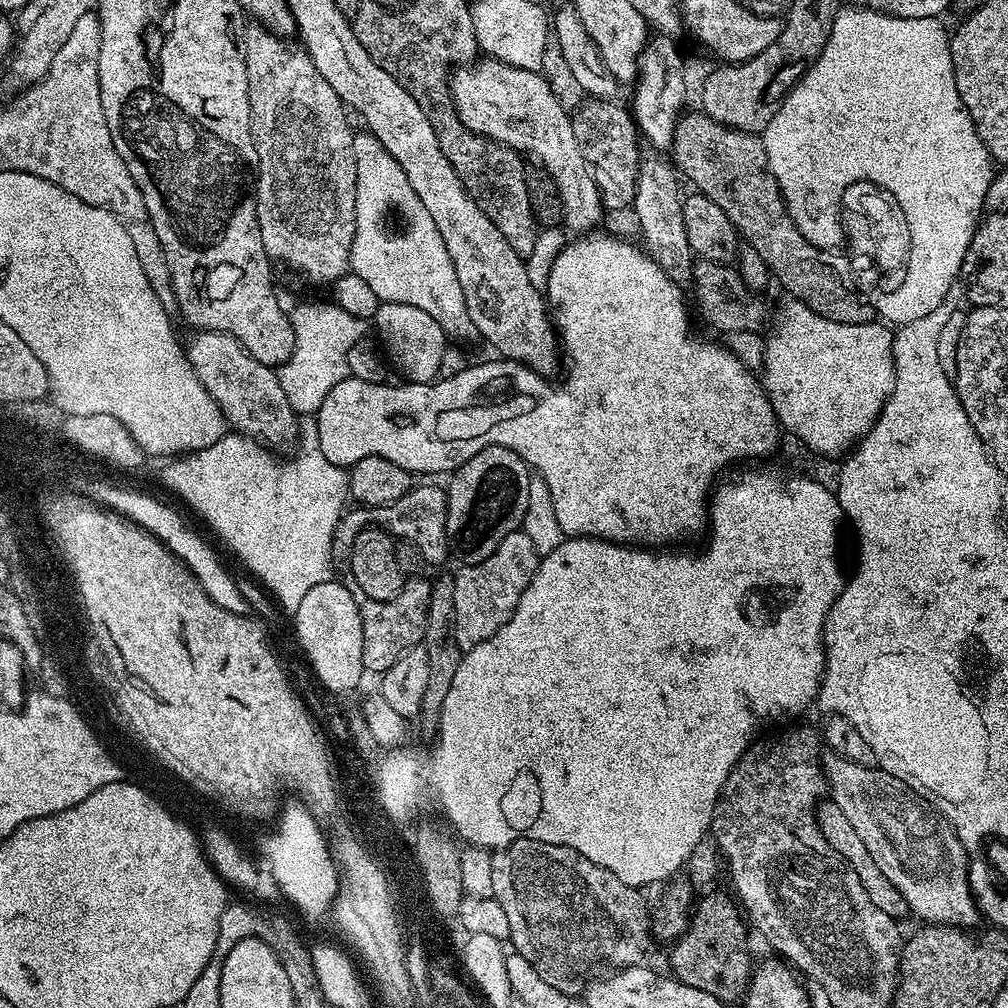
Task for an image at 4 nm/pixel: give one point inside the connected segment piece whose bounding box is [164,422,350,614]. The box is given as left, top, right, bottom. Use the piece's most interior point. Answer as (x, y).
(278, 519)

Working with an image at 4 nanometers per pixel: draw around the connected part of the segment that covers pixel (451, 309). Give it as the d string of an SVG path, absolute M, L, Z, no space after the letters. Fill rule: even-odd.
M367 130L357 131L355 135L353 135L352 145L354 146L354 162L356 163L356 233L354 234L354 242L352 243L352 249L350 250L350 258L348 259L350 272L361 277L363 281L365 281L367 285L369 285L371 289L374 290L374 293L377 295L377 298L379 298L380 301L386 303L406 303L408 306L416 306L419 310L424 310L426 313L430 314L430 317L434 318L434 320L438 322L438 325L441 326L442 330L445 332L448 338L454 338L454 336L457 336L458 339L464 340L468 335L473 335L474 329L472 327L472 323L470 322L470 314L466 310L466 298L462 294L462 286L458 282L458 274L454 274L454 262L450 262L450 254L446 250L446 242L442 242L442 234L438 234L438 226L434 226L434 218L430 218L430 213L426 210L426 206L422 206L422 202L418 198L418 194L414 194L414 186L410 186L410 182L406 178L406 174L402 170L402 166L398 166L398 162L392 155L388 153L386 146L382 146L382 142L378 142L378 138ZM391 204L396 204L397 210L400 211L402 215L404 215L404 232L387 232L387 230L383 228L384 219L386 219L388 216L388 207L390 207Z

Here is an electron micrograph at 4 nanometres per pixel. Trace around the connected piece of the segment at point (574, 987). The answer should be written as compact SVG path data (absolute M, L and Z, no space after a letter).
M537 840L510 842L510 846L492 852L490 882L491 899L496 900L506 914L511 947L542 974L548 985L566 997L579 997L593 980L609 970L637 967L648 952L645 893L622 882L622 878L600 871L600 865L593 867L570 846Z

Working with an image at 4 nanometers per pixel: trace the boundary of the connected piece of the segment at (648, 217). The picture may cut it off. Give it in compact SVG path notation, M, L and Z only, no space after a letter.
M648 150L640 157L640 172L636 175L636 193L632 199L631 211L636 211L636 220L640 223L640 232L644 235L642 239L643 247L654 262L658 262L661 270L676 281L677 284L684 286L692 280L692 265L694 263L694 253L690 242L686 238L686 227L683 221L683 199L680 194L680 184L678 172L667 159L663 160L661 153L656 150Z

